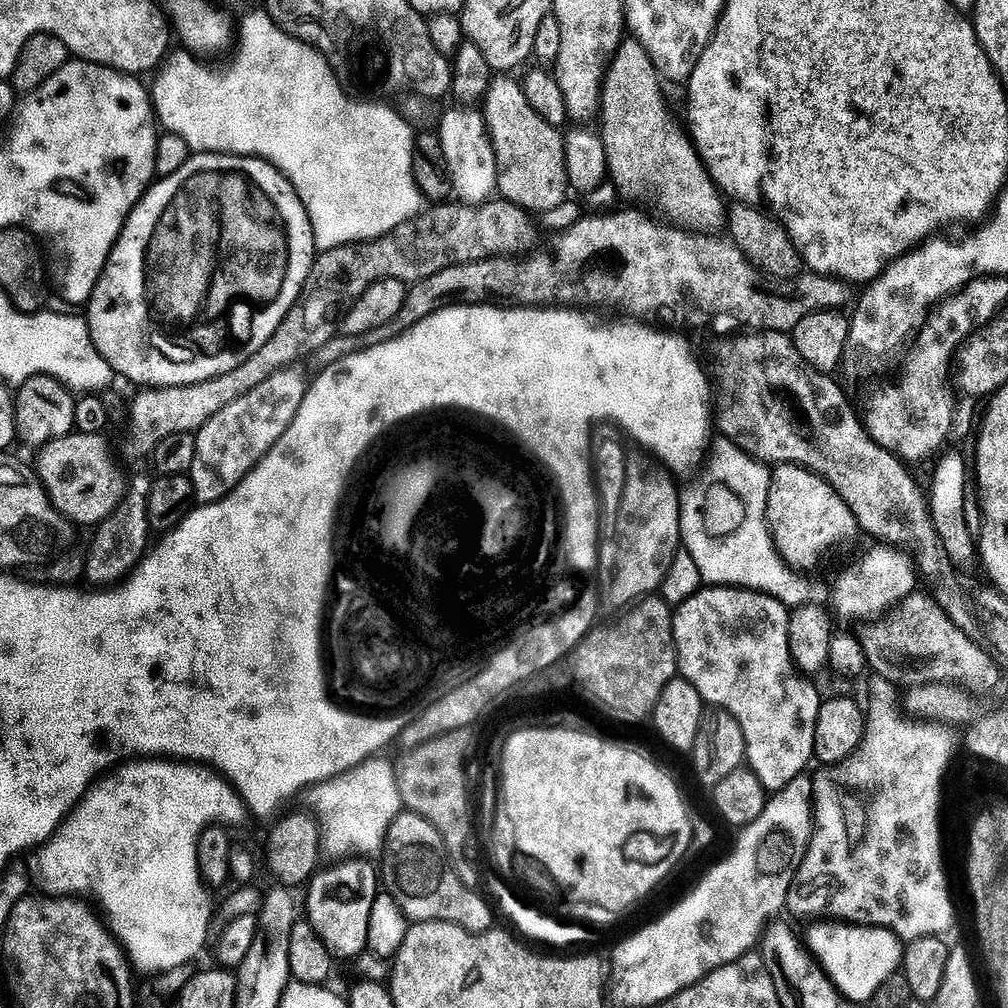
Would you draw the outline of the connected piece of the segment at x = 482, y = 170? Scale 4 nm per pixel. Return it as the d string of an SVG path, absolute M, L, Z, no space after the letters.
M476 110L445 111L440 117L438 137L440 140L439 151L444 154L443 167L446 169L447 179L450 181L451 191L455 199L465 206L479 206L493 199L497 191L496 152L489 139L489 132L485 125L485 118Z

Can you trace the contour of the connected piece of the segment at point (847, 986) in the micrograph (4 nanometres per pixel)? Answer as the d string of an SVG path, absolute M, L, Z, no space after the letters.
M827 923L817 924L820 925L808 932L806 948L835 984L837 992L845 1000L851 1000L853 1005L863 1005L883 983L901 971L904 958L902 941L888 929L867 926L832 926L828 929Z

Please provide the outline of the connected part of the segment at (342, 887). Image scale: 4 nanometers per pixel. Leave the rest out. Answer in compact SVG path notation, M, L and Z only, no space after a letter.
M356 858L336 862L333 868L317 871L307 881L308 916L306 922L322 938L326 950L337 961L352 960L368 946L368 919L374 899L372 876L367 863Z

